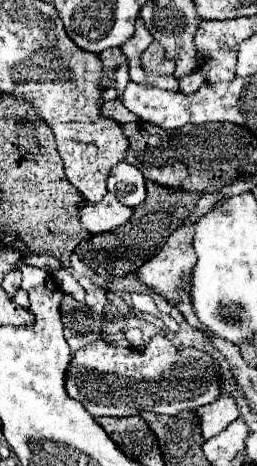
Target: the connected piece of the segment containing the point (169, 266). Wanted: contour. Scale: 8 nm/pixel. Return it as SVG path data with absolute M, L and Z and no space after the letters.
M183 225L177 231L173 231L169 235L167 243L163 245L163 249L155 257L151 257L147 263L143 263L135 271L135 275L139 277L141 283L145 283L147 287L151 287L159 295L163 295L163 299L167 299L173 307L177 307L183 313L183 317L187 319L189 325L193 325L201 331L207 331L205 327L201 327L197 323L197 317L191 309L191 297L189 297L189 273L191 273L191 267L195 265L195 251L193 251L193 245L191 245L193 243L193 231L195 231L193 225Z

